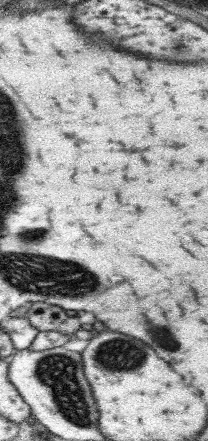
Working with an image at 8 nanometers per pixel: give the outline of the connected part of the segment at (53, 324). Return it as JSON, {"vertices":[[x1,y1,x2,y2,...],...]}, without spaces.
{"vertices":[[35,302,27,310,25,317,38,331,55,331,71,338,81,326,77,316,67,316,65,311,62,306]]}

